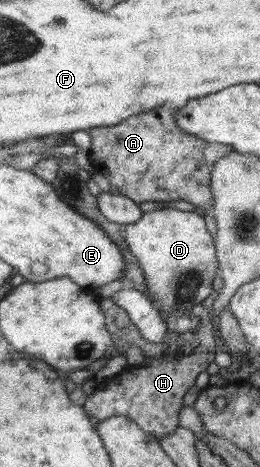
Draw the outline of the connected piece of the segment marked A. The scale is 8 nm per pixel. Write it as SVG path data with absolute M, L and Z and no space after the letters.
M156 107L131 115L115 126L93 127L87 132L92 137L89 151L91 164L102 173L112 187L117 187L137 204L144 201L188 201L211 213L214 205L210 188L211 171L217 159L228 155L233 147L210 143L190 135L176 123L174 110Z

